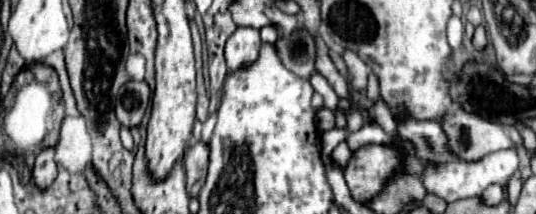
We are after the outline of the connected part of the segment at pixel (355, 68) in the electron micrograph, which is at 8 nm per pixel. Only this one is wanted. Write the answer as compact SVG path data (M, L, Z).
M345 51L343 53L347 71L351 75L351 87L355 91L365 91L367 89L367 77L369 77L369 67L365 61L359 59L359 55L355 55L353 51Z

